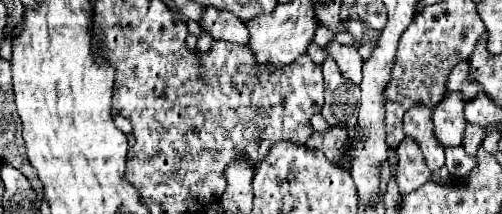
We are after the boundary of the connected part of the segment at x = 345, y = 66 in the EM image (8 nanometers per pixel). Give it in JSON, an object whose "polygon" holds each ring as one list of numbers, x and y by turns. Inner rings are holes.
{"polygon":[[330,43,328,45,328,55,338,61,338,67,346,79,352,83,362,81,362,57,358,55,358,49,352,45,340,45,340,43]]}

